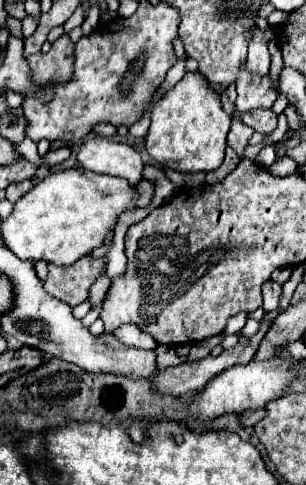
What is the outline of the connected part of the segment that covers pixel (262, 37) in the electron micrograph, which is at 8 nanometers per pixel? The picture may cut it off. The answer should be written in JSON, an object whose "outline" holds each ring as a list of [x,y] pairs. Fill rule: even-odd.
{"outline":[[[255,28],[255,40],[251,42],[251,50],[247,56],[247,70],[259,76],[267,76],[269,72],[269,52],[267,52],[267,42],[273,38],[273,32],[269,30],[263,34],[261,30]]]}

